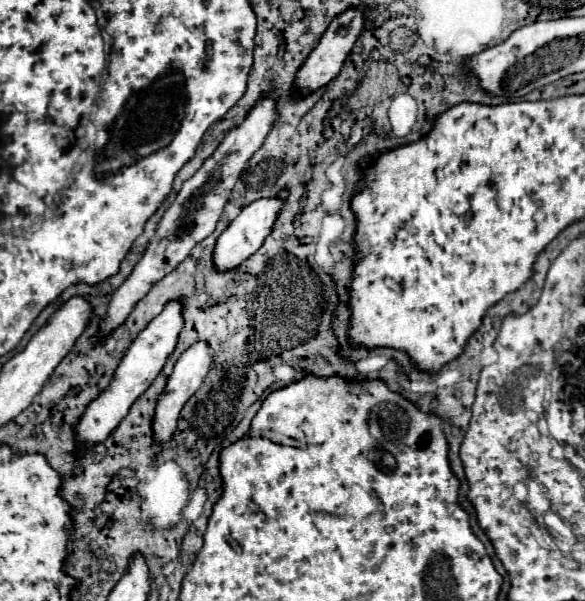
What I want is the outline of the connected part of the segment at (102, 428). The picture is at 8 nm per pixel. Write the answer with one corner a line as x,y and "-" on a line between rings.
172,299
164,305
162,313
158,317
154,317
148,327
132,341
128,353
124,355
124,359
120,361
118,369
116,369
116,375
110,383
110,387
98,397
94,399
88,409
84,411
82,419
78,421
78,425
74,427
76,431
76,437
80,441
82,447
90,447
94,443
100,443
104,441
114,429
116,425
124,419
124,415
128,413
130,405
150,387
150,383
156,379
156,375
162,371
168,355
174,351
176,343
178,343
178,335
184,327
184,317
182,317
182,311
184,311
184,303
180,299

